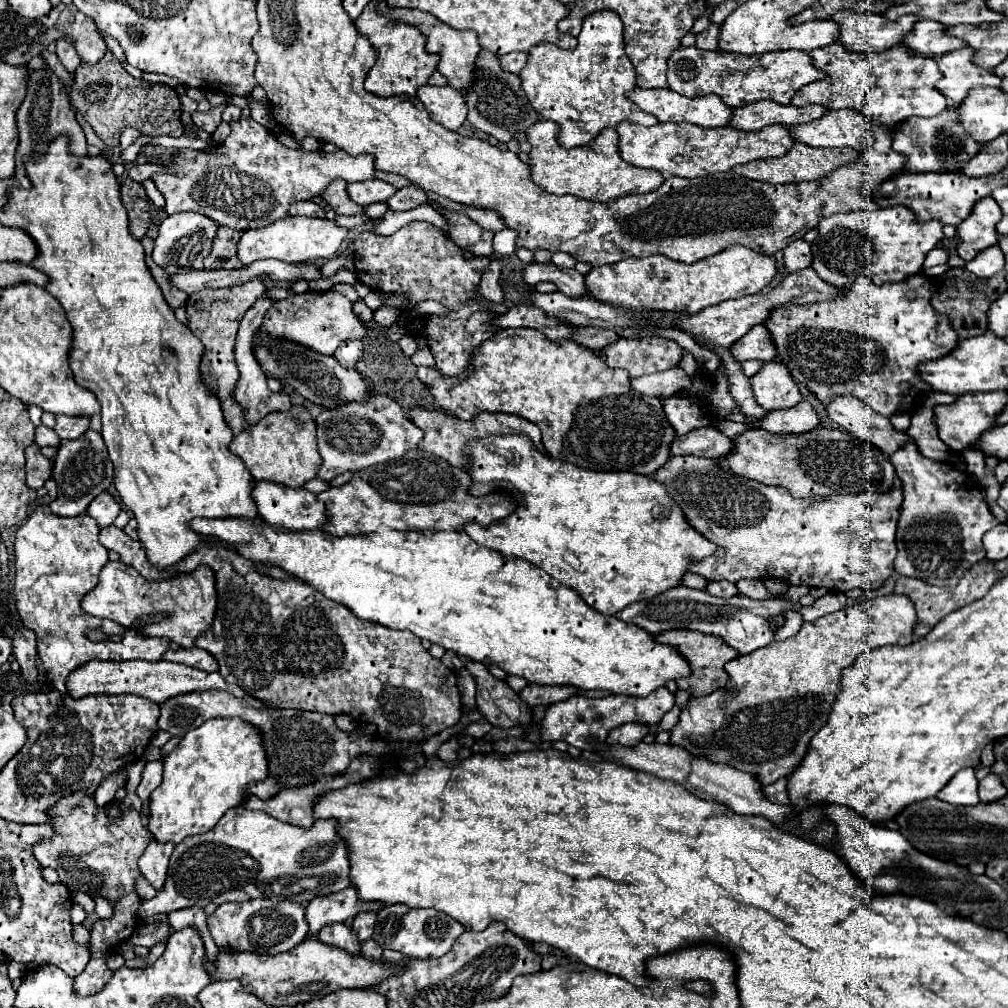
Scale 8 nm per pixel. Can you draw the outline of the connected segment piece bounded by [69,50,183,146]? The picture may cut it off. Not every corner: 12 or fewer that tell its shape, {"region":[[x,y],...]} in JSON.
{"region":[[111,50],[75,70],[73,108],[107,146],[181,136],[181,100]]}

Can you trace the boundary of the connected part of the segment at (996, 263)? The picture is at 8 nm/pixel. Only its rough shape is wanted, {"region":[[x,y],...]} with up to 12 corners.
{"region":[[1001,248],[981,250],[967,270],[989,278],[1003,270]]}

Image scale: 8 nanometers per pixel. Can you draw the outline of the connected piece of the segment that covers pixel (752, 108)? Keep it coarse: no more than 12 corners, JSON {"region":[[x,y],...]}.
{"region":[[773,100],[733,110],[727,126],[755,132],[769,124],[805,124],[819,104],[795,108]]}

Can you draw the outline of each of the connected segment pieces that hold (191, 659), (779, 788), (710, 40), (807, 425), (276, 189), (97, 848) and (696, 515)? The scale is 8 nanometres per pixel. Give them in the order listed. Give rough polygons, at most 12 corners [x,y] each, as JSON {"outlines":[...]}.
{"outlines":[[[201,648],[167,650],[163,660],[217,672],[217,662]],[[787,780],[761,786],[763,796],[775,804],[789,804]],[[711,24],[697,34],[695,46],[717,50],[719,26]],[[809,402],[789,412],[769,412],[759,426],[773,434],[819,428]],[[253,118],[151,180],[165,212],[251,230],[371,156],[285,148]],[[85,792],[47,812],[35,844],[63,884],[115,904],[135,890],[151,832]],[[701,456],[653,476],[689,572],[877,590],[901,488],[797,500]]]}

